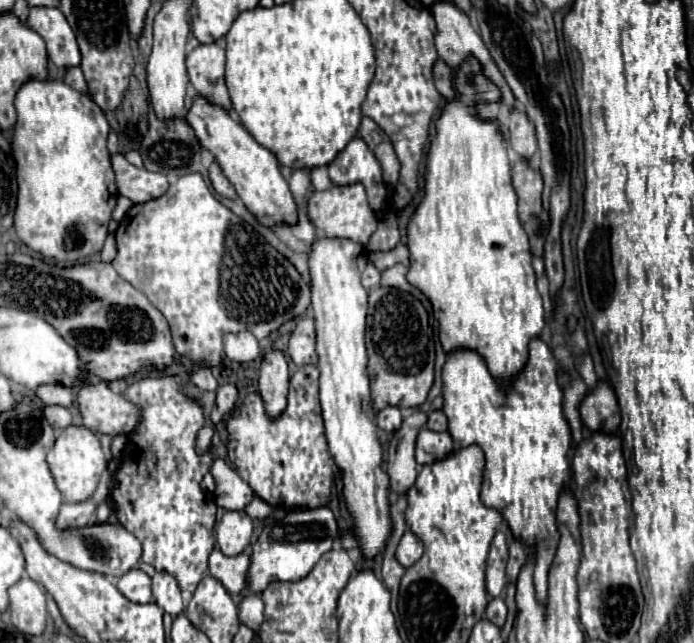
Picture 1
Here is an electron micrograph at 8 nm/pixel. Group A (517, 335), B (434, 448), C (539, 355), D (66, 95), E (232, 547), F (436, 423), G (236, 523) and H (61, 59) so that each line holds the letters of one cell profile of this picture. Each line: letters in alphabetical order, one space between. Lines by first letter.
A
B
C
D
E G
F
H

